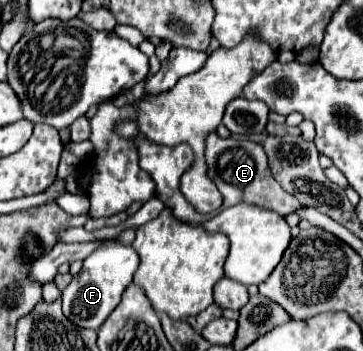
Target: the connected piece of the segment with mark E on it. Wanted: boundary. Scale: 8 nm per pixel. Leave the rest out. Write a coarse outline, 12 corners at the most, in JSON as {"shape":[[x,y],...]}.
{"shape":[[206,137],[222,209],[252,203],[286,217],[304,207],[250,139]]}

